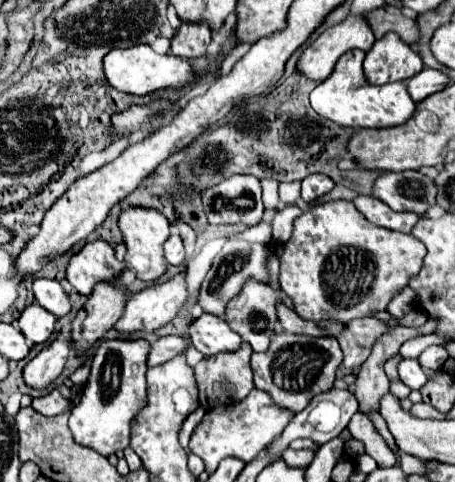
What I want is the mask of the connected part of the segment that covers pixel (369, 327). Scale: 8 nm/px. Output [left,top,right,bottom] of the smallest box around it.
[338,317,388,371]

